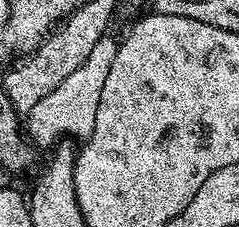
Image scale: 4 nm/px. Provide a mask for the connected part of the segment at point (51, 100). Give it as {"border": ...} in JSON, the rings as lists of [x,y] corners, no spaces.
{"border":[[[103,35],[96,47],[92,47],[92,55],[88,55],[88,59],[84,59],[84,63],[80,63],[80,67],[76,67],[68,79],[64,79],[64,83],[59,83],[51,94],[44,95],[32,107],[32,111],[26,115],[24,127],[27,138],[35,146],[51,148],[63,139],[88,139],[92,135],[92,127],[96,127],[96,111],[100,108],[100,94],[104,91],[104,82],[108,79],[112,59],[116,59],[118,47],[117,40]]]}

